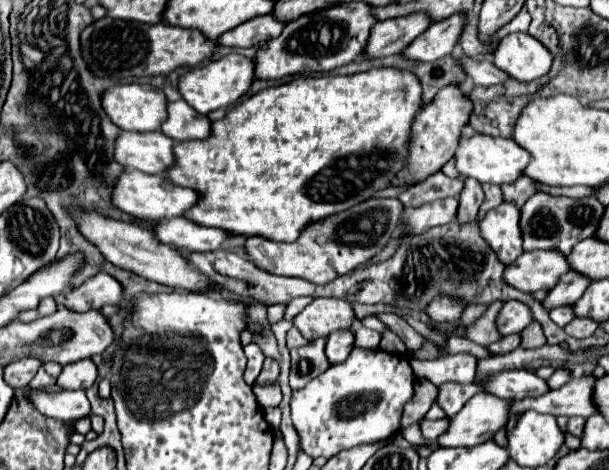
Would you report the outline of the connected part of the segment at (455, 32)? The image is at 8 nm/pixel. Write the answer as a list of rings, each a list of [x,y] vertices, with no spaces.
[[[448,17],[448,21],[432,23],[402,51],[402,55],[406,59],[418,59],[426,63],[450,55],[456,49],[456,41],[460,41],[460,25],[464,25],[460,17]]]

